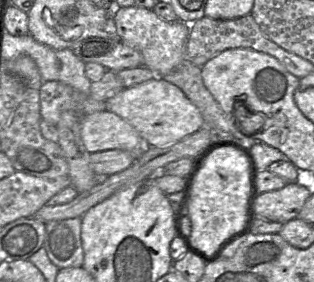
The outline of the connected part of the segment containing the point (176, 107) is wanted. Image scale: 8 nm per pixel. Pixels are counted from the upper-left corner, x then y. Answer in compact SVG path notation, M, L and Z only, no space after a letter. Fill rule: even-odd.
M155 76L144 83L124 88L105 102L106 111L123 118L138 132L145 144L154 147L165 147L176 143L196 132L204 124L200 111L182 90L162 77Z

